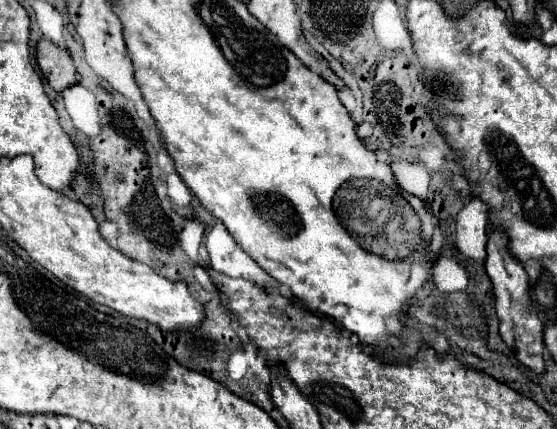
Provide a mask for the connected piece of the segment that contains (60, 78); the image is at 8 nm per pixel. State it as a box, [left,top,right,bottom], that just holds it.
[38,40,78,92]

